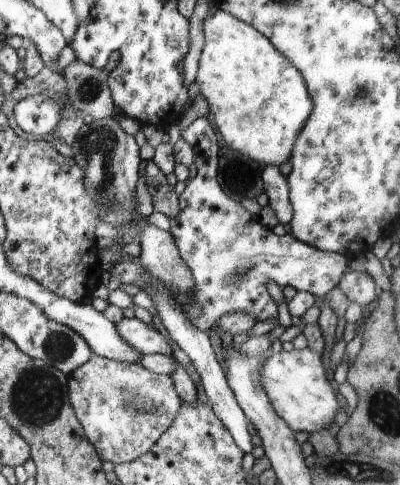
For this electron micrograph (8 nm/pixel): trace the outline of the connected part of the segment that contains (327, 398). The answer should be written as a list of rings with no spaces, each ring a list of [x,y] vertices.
[[[306,347],[301,350],[293,348],[291,351],[285,352],[266,352],[266,359],[264,360],[261,369],[261,382],[263,383],[264,391],[269,397],[270,403],[276,410],[276,413],[288,424],[288,427],[296,433],[310,433],[322,432],[328,430],[328,427],[334,423],[334,415],[338,413],[338,397],[334,393],[334,389],[328,383],[324,365],[322,365],[322,354],[317,354],[310,348]]]

